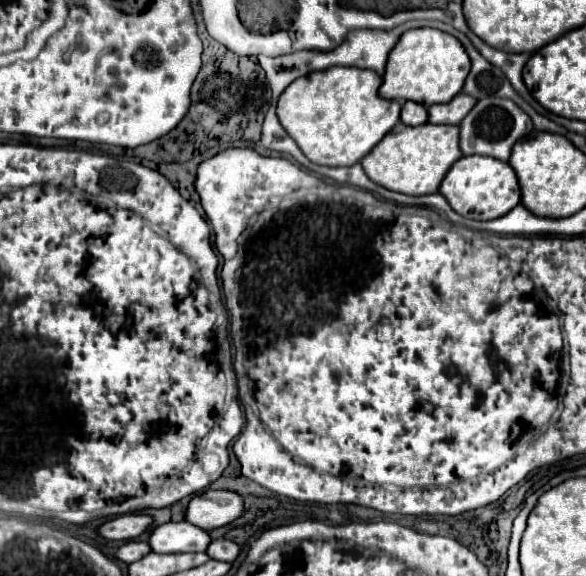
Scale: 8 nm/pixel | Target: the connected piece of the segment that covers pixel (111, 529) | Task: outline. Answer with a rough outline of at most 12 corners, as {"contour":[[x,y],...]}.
{"contour":[[120,515],[96,531],[110,541],[130,541],[148,529],[148,515]]}

